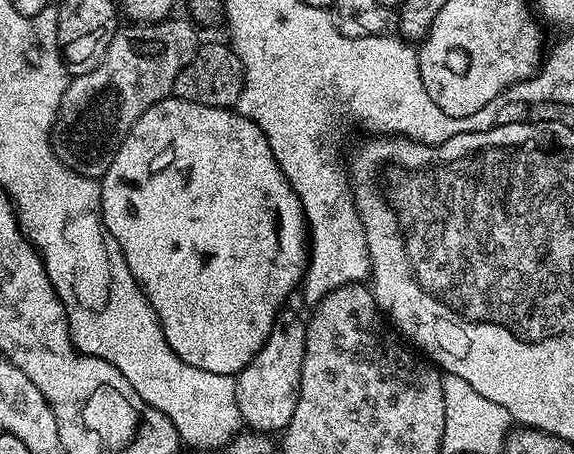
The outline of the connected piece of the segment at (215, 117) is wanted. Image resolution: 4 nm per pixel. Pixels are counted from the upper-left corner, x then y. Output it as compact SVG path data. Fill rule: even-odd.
M167 97L154 103L132 125L132 129L122 139L116 149L108 169L101 177L102 185L102 223L112 233L112 237L120 245L124 253L124 261L128 261L128 269L138 282L138 287L146 295L147 301L158 315L164 337L168 345L188 365L196 369L204 369L213 375L237 376L256 357L256 353L264 345L268 333L278 312L283 310L286 298L295 294L306 274L308 258L308 228L302 212L300 201L292 189L292 185L284 177L280 165L276 165L276 157L272 157L272 149L264 137L262 130L251 119L245 119L237 110L224 107L209 107L199 103L189 103L183 99Z

